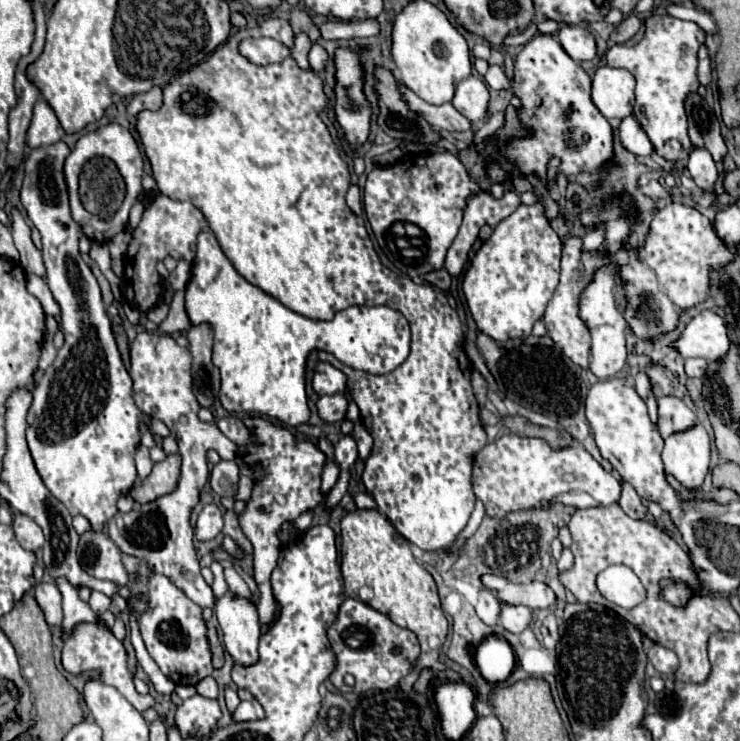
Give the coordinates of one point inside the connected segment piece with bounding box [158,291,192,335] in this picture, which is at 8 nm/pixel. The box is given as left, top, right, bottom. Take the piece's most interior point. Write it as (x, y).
(177, 321)

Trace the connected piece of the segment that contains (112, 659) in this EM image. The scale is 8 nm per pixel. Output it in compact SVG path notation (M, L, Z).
M82 623L76 627L74 635L64 643L62 665L70 673L96 673L106 685L116 687L132 703L132 707L140 713L156 705L152 695L138 695L136 693L132 677L130 677L128 667L126 667L126 651L124 651L122 643L108 629L104 629L100 623L90 623L90 625Z

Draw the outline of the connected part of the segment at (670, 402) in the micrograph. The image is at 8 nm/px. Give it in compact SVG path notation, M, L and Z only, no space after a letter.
M660 397L658 399L658 431L662 439L674 435L674 431L684 431L694 427L698 417L692 409L688 409L680 399L674 397Z

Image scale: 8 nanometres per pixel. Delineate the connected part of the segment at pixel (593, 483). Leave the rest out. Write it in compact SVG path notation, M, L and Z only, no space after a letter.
M518 435L500 437L476 453L472 463L472 485L476 497L482 499L486 513L494 517L546 503L572 505L576 509L606 507L618 503L622 493L620 481L612 473L606 473L580 443L554 451L542 439Z

